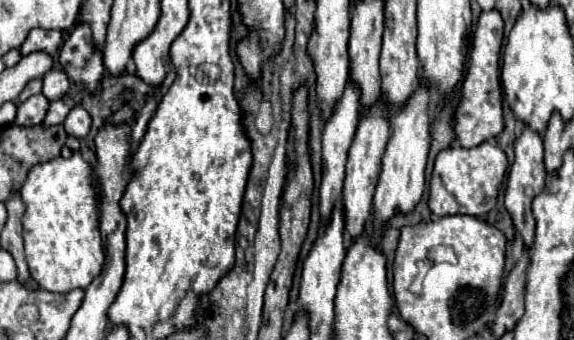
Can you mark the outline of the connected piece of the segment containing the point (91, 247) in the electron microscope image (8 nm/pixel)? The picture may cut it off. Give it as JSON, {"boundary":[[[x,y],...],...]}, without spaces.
{"boundary":[[[74,151],[70,159],[56,157],[52,161],[38,163],[30,169],[20,189],[20,197],[26,205],[26,211],[22,215],[22,237],[32,279],[38,283],[40,289],[52,293],[70,293],[72,289],[86,289],[90,281],[102,271],[106,259],[98,229],[98,193],[92,187],[92,167],[82,159],[78,151]]]}

